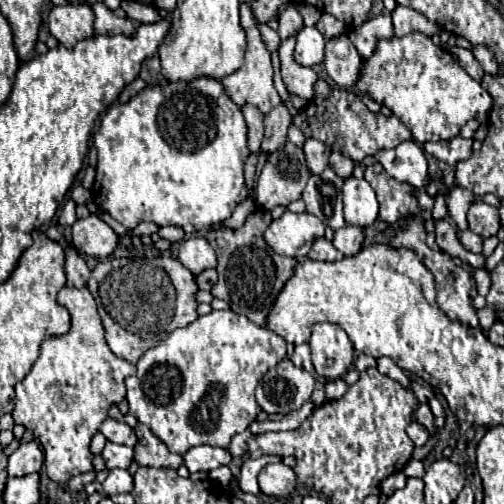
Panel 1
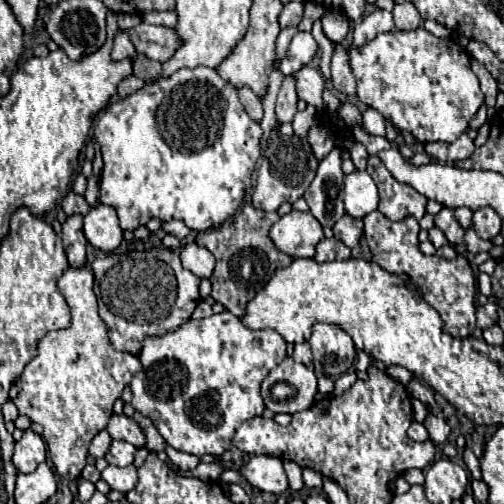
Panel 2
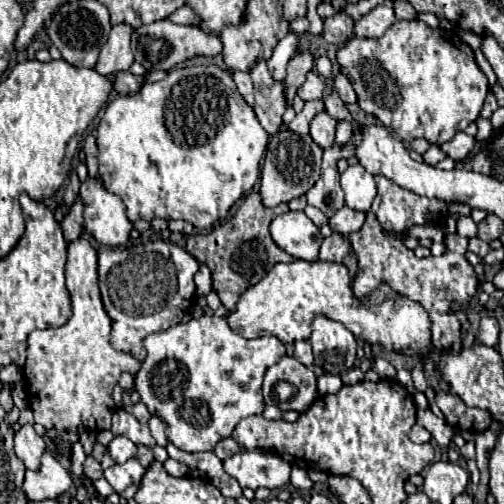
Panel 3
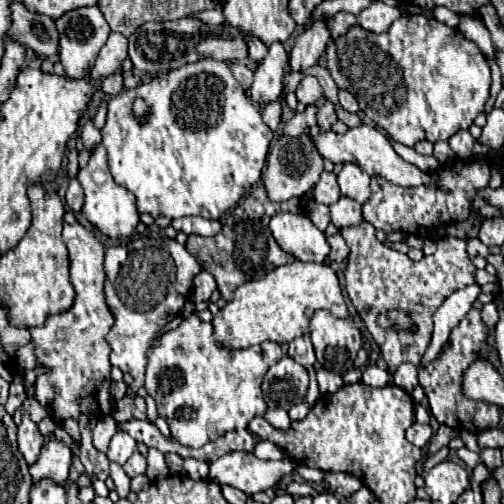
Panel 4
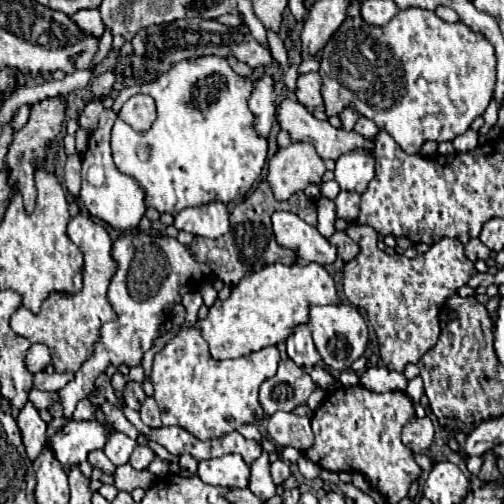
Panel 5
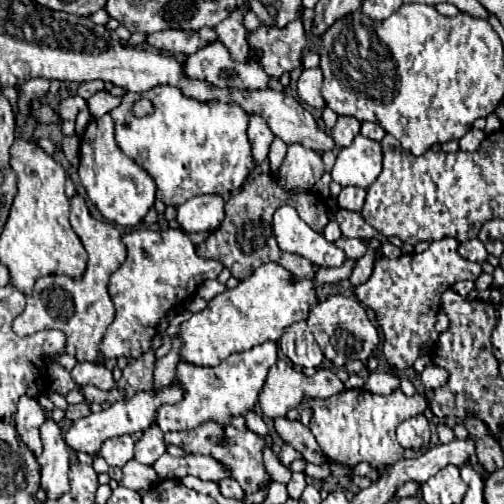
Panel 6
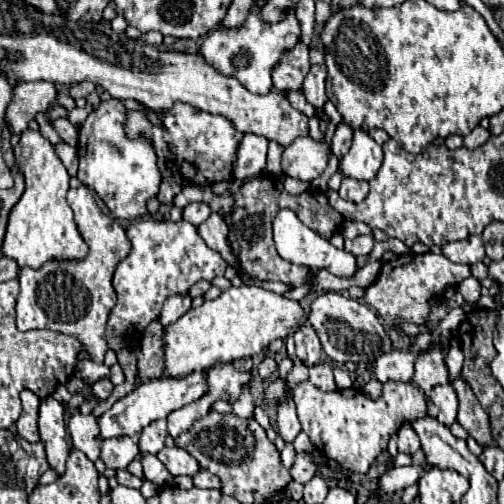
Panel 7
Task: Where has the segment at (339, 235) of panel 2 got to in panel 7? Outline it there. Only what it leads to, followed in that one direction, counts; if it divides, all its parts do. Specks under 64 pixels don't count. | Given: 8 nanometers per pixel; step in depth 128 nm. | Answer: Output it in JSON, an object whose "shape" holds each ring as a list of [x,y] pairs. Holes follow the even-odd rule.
{"shape":[[[344,178],[338,194],[340,194],[340,198],[344,198],[348,202],[362,202],[366,198],[366,194],[368,194],[368,182]]]}

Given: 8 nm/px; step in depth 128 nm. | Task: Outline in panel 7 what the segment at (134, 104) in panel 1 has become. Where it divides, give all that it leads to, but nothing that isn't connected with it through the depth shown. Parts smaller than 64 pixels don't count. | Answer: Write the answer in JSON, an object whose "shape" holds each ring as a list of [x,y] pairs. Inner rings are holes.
{"shape":[[[258,2],[252,8],[244,26],[238,28],[238,30],[222,30],[222,28],[212,30],[204,38],[204,42],[198,50],[198,54],[210,66],[214,66],[224,76],[236,78],[250,92],[270,92],[270,88],[272,88],[270,72],[276,66],[276,60],[280,60],[282,52],[292,48],[300,38],[300,24],[298,24],[296,14],[292,10],[286,12],[286,20],[282,20],[278,24],[262,22],[260,20],[260,10],[262,10],[262,2]],[[174,102],[170,110],[160,110],[160,112],[150,110],[160,118],[160,124],[150,122],[144,110],[150,110],[150,108],[142,104],[140,110],[128,110],[124,132],[128,138],[150,140],[158,156],[160,172],[166,172],[168,164],[174,164],[178,174],[188,184],[196,184],[196,186],[212,186],[214,182],[224,182],[234,178],[232,168],[234,168],[238,144],[242,140],[242,132],[234,128],[234,122],[222,118],[220,114],[202,112],[184,102]]]}

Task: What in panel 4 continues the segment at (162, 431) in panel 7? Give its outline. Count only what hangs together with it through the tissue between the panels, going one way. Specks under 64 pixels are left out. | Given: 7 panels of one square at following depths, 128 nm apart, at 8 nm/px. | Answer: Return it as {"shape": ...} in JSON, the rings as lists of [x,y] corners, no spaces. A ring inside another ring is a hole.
{"shape":[[[134,452],[122,468],[124,468],[124,472],[126,472],[130,478],[140,476],[140,474],[146,474],[146,458],[144,458],[140,452]]]}

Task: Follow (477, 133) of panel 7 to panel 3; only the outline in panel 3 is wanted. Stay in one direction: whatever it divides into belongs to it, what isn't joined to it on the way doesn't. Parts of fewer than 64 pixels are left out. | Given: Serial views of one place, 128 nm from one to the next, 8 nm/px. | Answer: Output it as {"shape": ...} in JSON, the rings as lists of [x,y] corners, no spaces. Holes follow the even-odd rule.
{"shape":[[[458,132],[450,142],[444,142],[440,148],[442,148],[442,152],[448,156],[448,158],[452,158],[452,160],[462,160],[462,158],[466,158],[468,154],[470,154],[470,150],[474,148],[474,138],[472,136],[468,136],[468,134],[464,134],[464,132]]]}

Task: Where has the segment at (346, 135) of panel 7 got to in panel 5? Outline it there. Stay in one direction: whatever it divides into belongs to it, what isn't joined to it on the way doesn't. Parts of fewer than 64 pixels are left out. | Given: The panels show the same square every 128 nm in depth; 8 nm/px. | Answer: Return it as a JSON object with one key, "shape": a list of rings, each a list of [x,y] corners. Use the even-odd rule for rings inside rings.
{"shape":[[[344,108],[342,112],[340,112],[340,120],[342,120],[342,126],[344,126],[344,130],[352,130],[352,126],[356,124],[356,120],[358,120],[358,112],[354,110],[354,108]]]}

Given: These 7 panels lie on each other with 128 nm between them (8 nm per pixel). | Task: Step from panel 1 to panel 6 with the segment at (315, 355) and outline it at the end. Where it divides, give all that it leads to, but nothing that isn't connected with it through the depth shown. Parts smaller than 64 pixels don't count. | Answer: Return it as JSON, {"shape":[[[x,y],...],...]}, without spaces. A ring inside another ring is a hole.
{"shape":[[[330,296],[324,302],[318,302],[308,316],[308,328],[312,330],[320,350],[324,356],[338,368],[342,368],[350,360],[362,360],[366,362],[372,350],[378,344],[378,330],[372,326],[372,322],[366,316],[366,310],[358,300],[344,298],[344,296]]]}

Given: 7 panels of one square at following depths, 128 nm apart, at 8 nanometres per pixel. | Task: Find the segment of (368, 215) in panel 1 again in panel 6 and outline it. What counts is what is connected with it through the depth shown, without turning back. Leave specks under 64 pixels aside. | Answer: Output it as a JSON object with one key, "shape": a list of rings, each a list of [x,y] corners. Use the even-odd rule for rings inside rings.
{"shape":[[[356,136],[348,148],[342,148],[332,170],[332,180],[340,186],[370,188],[382,168],[382,150],[376,140]]]}

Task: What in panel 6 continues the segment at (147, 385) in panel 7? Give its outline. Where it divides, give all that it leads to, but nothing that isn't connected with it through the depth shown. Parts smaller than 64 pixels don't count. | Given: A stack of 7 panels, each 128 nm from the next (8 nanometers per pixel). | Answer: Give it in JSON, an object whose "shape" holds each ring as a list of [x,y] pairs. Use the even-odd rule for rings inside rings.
{"shape":[[[168,386],[168,388],[162,388],[160,392],[154,392],[154,390],[148,390],[148,392],[138,392],[132,400],[124,400],[124,402],[114,402],[110,404],[108,408],[104,408],[102,412],[98,414],[90,414],[86,418],[80,418],[76,420],[70,430],[66,432],[64,436],[64,442],[68,448],[76,450],[76,452],[86,452],[86,454],[98,454],[102,444],[108,440],[108,438],[114,438],[114,436],[122,436],[122,434],[132,434],[132,432],[138,432],[138,430],[148,430],[150,424],[156,420],[156,408],[160,404],[176,404],[176,400],[180,400],[180,386]]]}

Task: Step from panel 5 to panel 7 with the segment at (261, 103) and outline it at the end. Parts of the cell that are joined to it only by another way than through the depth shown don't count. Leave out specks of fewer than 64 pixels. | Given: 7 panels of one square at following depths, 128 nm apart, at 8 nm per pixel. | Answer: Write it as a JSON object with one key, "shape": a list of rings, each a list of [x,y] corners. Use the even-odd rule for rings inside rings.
{"shape":[[[244,134],[234,164],[234,176],[240,180],[258,176],[266,166],[266,152],[268,152],[268,140],[264,136]]]}

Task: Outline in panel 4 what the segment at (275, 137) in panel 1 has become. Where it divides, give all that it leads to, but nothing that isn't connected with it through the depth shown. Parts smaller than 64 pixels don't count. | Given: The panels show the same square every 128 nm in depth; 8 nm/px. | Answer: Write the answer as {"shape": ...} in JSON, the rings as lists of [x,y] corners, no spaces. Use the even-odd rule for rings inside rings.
{"shape":[[[326,18],[312,22],[298,38],[290,52],[290,72],[302,72],[318,64],[318,58],[326,50],[330,32],[326,28]]]}

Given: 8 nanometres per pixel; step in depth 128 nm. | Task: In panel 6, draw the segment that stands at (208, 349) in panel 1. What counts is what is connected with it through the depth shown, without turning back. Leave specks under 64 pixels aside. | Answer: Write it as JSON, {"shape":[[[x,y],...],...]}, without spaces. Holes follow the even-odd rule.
{"shape":[[[266,342],[248,352],[238,352],[228,356],[222,364],[210,366],[196,366],[188,362],[178,362],[176,378],[172,384],[180,384],[184,398],[176,404],[162,404],[156,410],[156,424],[162,432],[170,430],[190,430],[204,422],[218,422],[230,424],[232,416],[244,416],[246,412],[254,410],[258,402],[258,394],[266,384],[266,376],[270,366],[276,362],[276,344]]]}

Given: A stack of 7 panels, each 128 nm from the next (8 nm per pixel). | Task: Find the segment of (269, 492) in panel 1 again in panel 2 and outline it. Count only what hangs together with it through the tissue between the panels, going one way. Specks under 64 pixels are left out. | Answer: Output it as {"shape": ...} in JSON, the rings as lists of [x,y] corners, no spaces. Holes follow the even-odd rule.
{"shape":[[[252,456],[244,468],[242,474],[246,476],[246,480],[262,490],[262,492],[270,492],[270,494],[282,494],[288,490],[288,478],[286,472],[282,468],[282,460],[274,458],[274,456]],[[305,468],[303,480],[305,486],[309,488],[322,487],[323,476],[319,472],[316,472],[310,468]]]}

